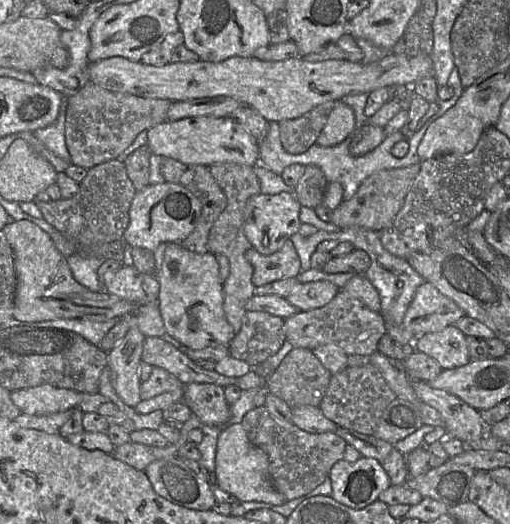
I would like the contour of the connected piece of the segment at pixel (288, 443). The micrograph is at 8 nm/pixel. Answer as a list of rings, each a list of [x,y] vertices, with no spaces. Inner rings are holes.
[[[265,405],[248,411],[241,425],[250,442],[267,453],[271,483],[288,501],[301,497],[322,484],[329,476],[332,466],[343,459],[347,446],[347,442],[336,432],[310,433],[291,421],[278,421]]]

